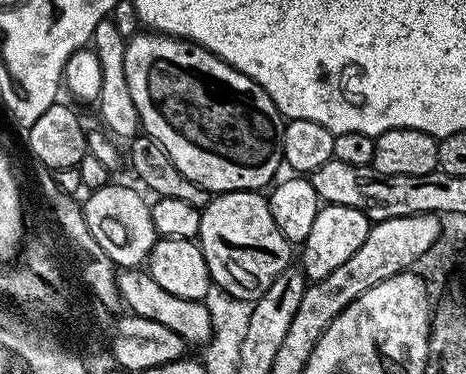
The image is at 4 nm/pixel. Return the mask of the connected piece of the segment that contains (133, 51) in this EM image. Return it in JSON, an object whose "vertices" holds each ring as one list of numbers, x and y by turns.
{"vertices":[[150,30,139,31,143,32,139,32,135,37,130,37,127,40,125,78,129,78,129,94,133,94,133,106,137,106,142,131,161,145,165,154,169,154,173,166,177,166,177,170,181,170,181,174,185,174,185,178,189,178,209,194,250,192,252,190,263,190,263,187,266,189,276,179,275,171,281,168,283,158,283,126,285,120,284,117,280,116,273,98,269,98,269,94,265,90,261,90,261,86,257,86,257,82,253,82,253,78,241,74,241,70,237,70,229,62,217,58,217,54,205,50,200,44,194,44,191,40,181,40,178,36,164,36]]}

